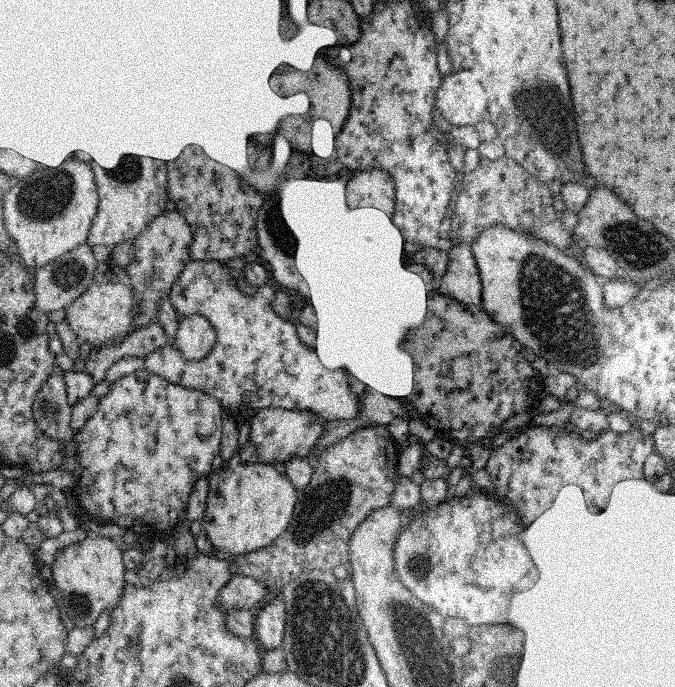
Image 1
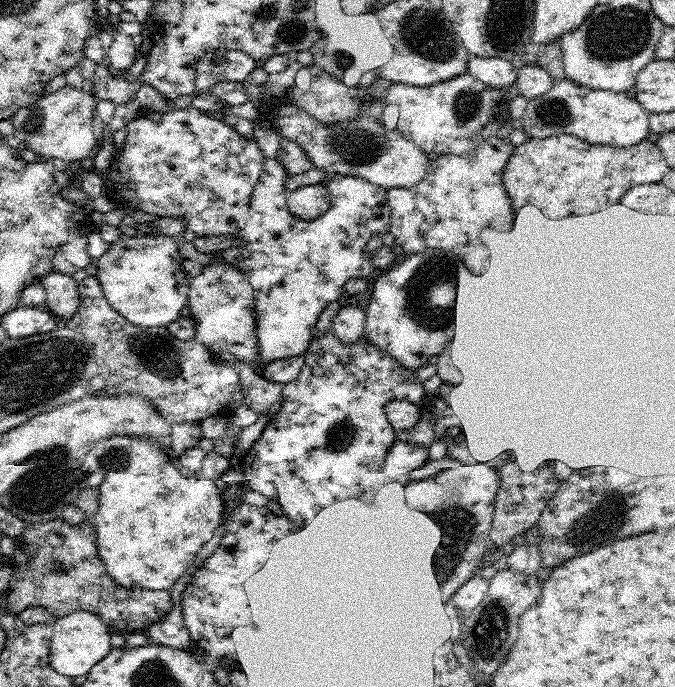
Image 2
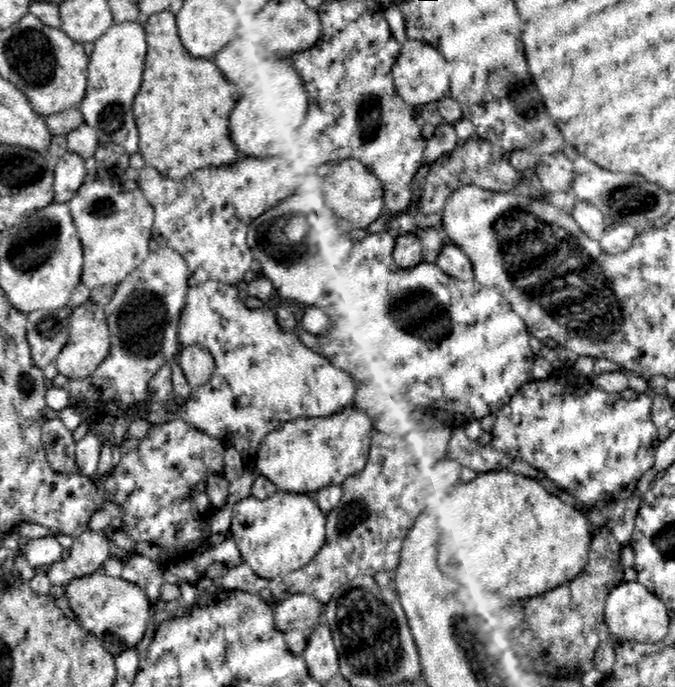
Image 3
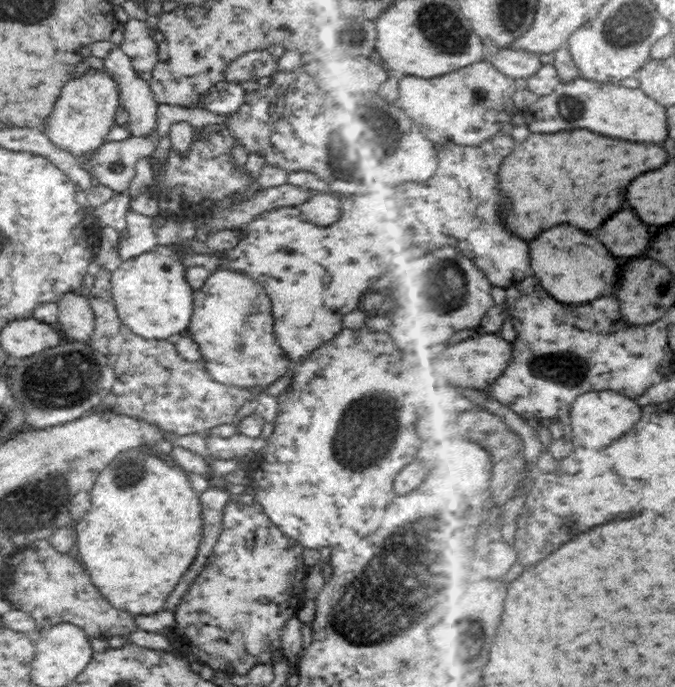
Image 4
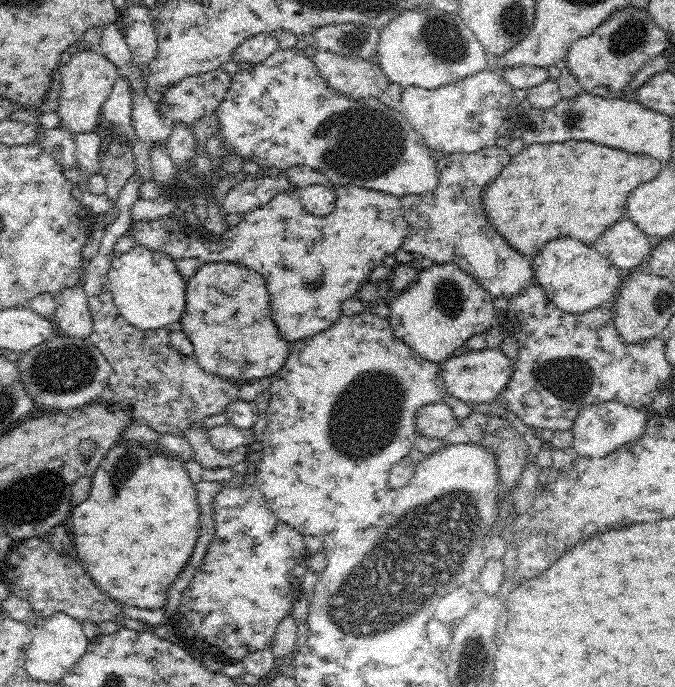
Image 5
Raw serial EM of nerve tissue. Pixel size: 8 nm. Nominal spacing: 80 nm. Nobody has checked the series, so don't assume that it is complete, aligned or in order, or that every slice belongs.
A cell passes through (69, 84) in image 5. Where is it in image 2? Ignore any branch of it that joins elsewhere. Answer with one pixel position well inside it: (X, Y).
(62, 126)

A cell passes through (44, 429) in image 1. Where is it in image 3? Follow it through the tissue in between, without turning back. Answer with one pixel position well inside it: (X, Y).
(61, 446)

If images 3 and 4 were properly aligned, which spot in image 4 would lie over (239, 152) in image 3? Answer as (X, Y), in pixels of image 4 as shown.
(534, 232)

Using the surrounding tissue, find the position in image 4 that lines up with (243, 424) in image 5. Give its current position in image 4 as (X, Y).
(245, 434)

